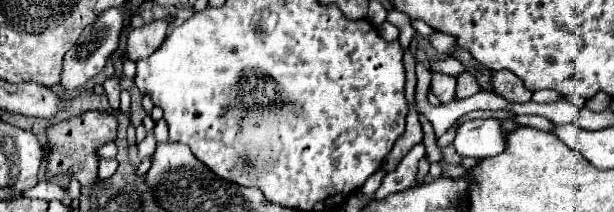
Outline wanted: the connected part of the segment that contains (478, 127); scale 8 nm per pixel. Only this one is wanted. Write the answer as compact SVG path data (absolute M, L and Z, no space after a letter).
M495 118L473 120L457 128L453 146L459 156L473 156L481 160L497 156L503 150L505 134L507 132L501 130L501 122Z

